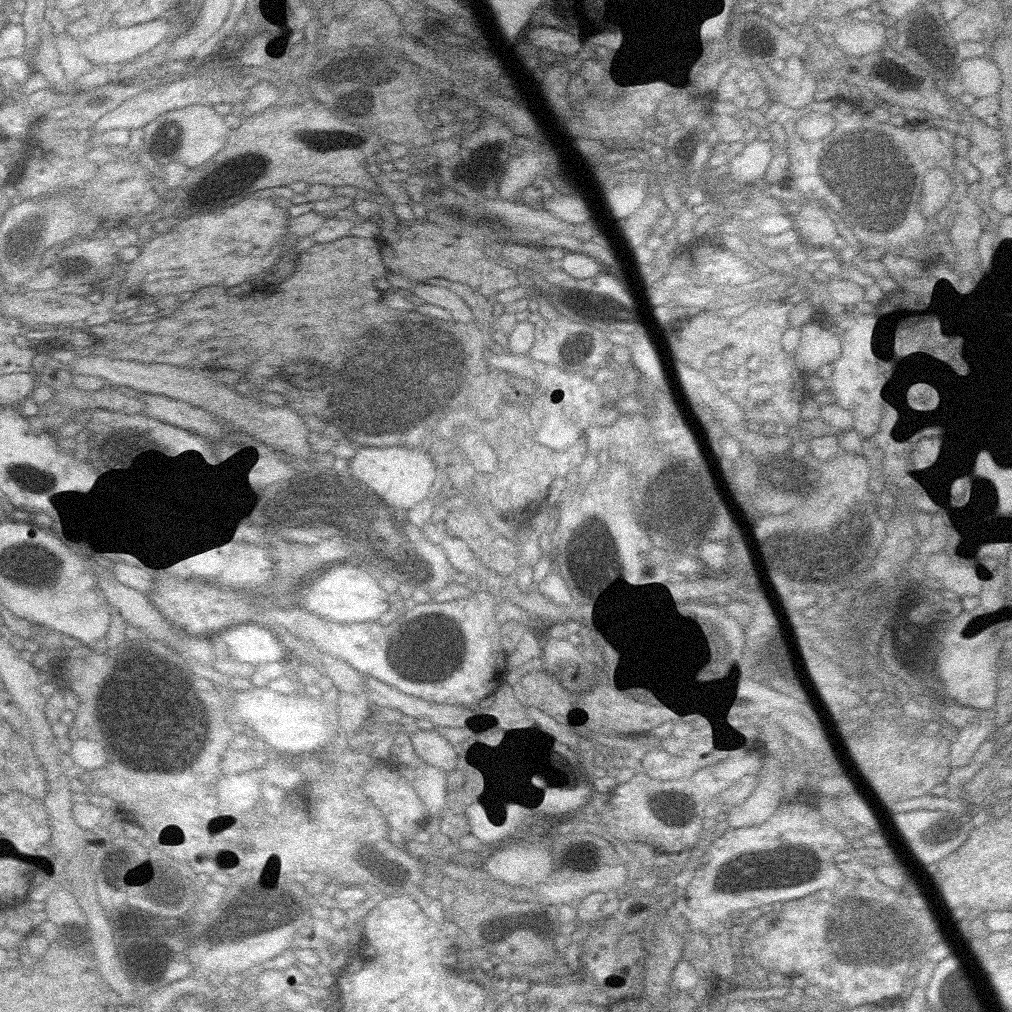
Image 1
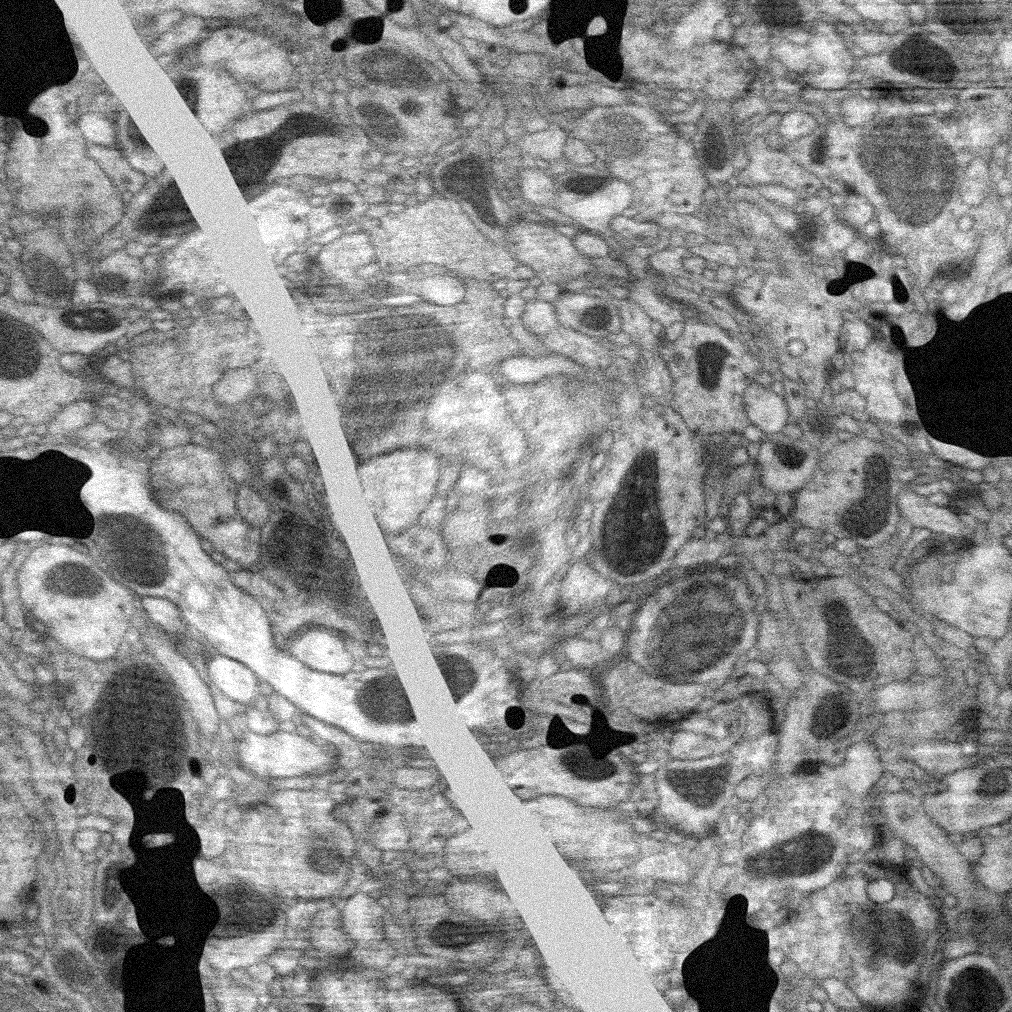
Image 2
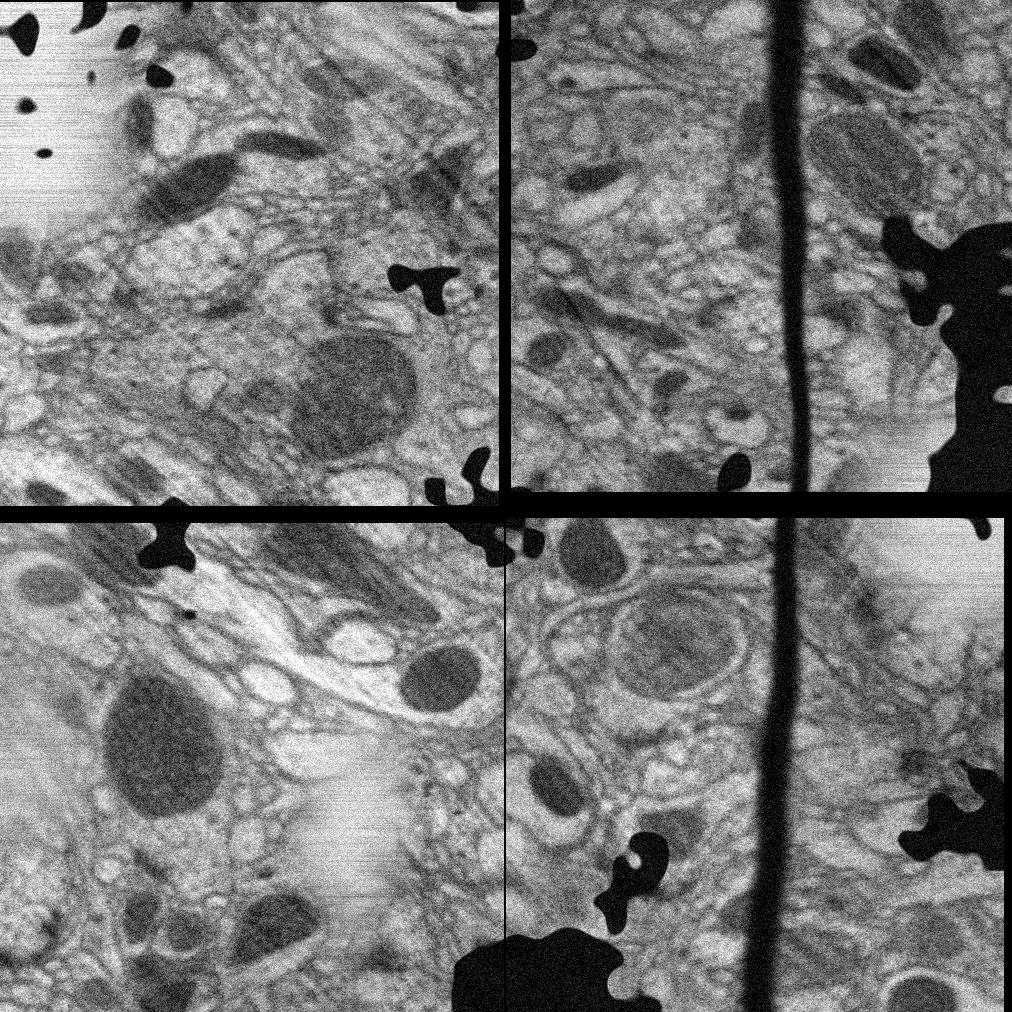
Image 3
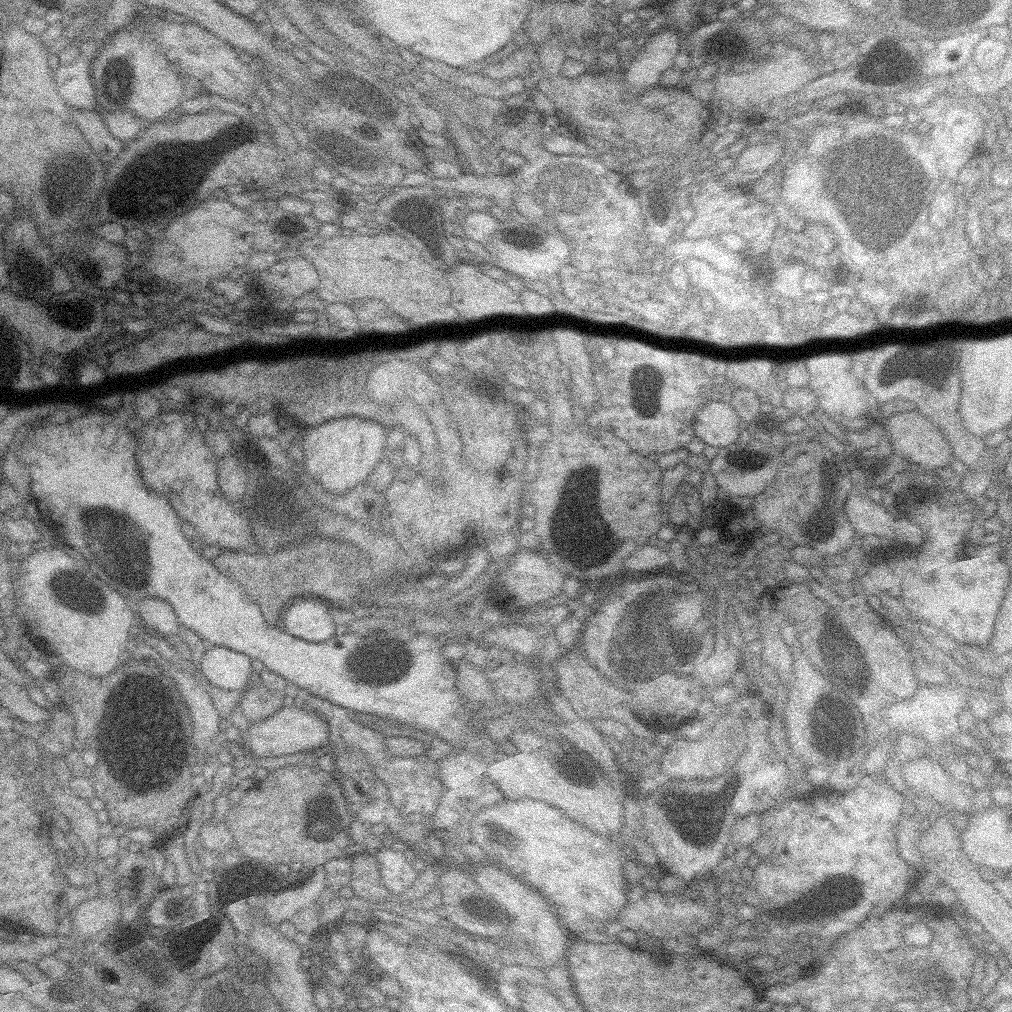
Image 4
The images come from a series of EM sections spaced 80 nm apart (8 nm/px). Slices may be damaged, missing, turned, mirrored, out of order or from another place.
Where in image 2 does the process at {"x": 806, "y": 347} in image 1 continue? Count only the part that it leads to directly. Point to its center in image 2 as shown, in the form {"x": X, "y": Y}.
{"x": 855, "y": 336}

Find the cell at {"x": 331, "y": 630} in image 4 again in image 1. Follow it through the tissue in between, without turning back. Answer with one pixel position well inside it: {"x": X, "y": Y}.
{"x": 346, "y": 595}

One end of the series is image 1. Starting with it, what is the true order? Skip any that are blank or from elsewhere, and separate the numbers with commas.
1, 3, 2, 4

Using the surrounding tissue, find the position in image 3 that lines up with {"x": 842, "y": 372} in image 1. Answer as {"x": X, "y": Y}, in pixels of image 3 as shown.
{"x": 848, "y": 358}

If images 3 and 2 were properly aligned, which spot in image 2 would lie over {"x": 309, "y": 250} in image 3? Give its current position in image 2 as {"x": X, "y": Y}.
{"x": 357, "y": 232}

